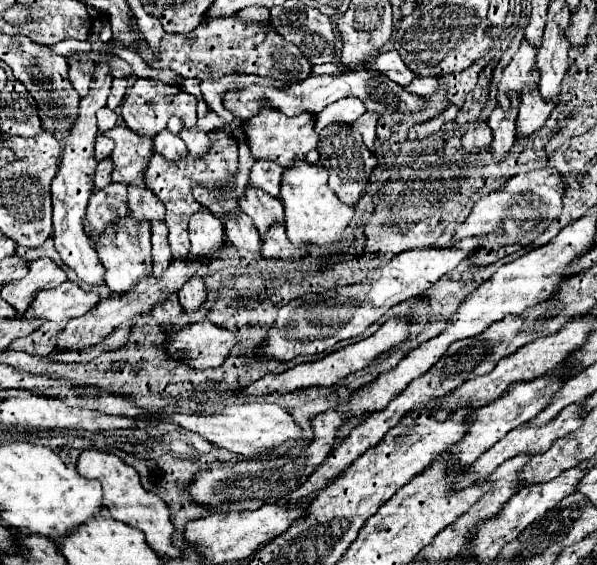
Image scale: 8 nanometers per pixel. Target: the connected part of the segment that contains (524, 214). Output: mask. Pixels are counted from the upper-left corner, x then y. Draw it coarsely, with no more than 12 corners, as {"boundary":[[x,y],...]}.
{"boundary":[[520,173],[474,203],[470,273],[528,247],[562,211],[564,183]]}

